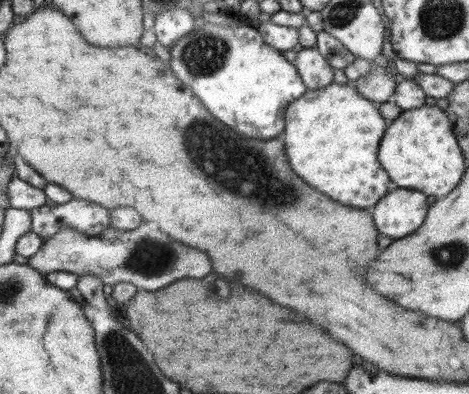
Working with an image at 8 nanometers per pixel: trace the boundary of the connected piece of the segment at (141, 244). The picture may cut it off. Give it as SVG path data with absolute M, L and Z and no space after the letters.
M142 222L134 230L108 227L100 235L90 236L74 227L64 227L43 241L40 250L28 260L38 272L71 272L77 276L96 276L104 284L130 283L138 289L160 290L180 278L204 278L212 272L206 252L185 245L158 230L154 222Z

